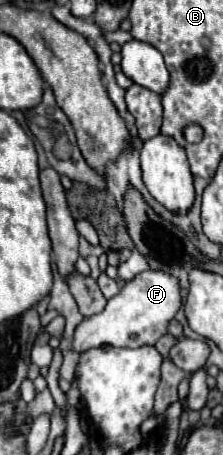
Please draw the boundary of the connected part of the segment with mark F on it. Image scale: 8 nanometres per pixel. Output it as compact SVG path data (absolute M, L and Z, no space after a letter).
M146 270L138 274L134 280L130 280L120 294L108 300L106 308L90 318L84 318L72 338L72 350L76 352L86 352L92 348L100 348L104 344L110 346L144 346L144 344L154 344L160 336L166 334L168 322L174 318L182 304L180 298L180 286L178 280L172 274L166 272L156 272L156 270Z

